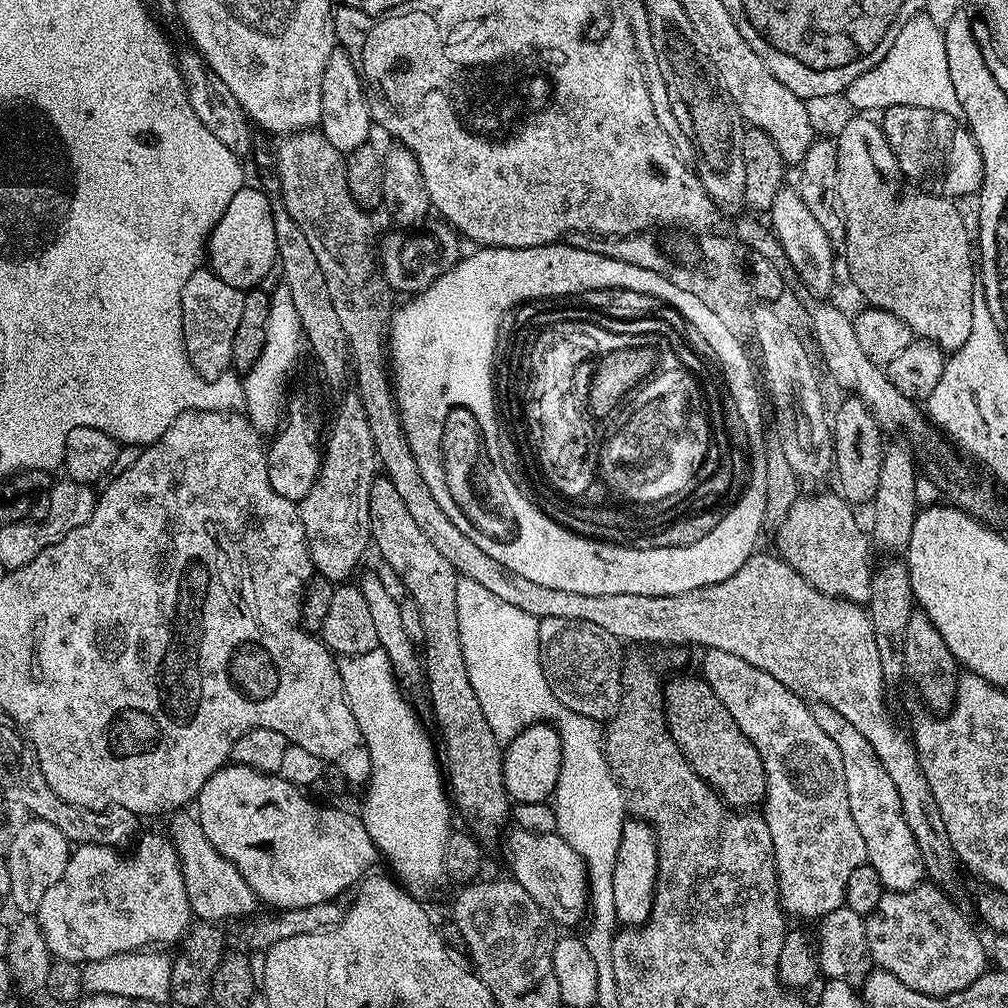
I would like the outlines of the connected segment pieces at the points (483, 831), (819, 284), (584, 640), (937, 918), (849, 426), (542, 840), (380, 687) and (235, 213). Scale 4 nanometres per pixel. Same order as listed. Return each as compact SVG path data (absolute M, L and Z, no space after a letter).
M380 474L376 479L371 481L368 486L368 527L370 529L370 540L380 551L378 554L380 560L390 562L390 566L394 566L394 574L398 574L400 581L404 583L405 593L414 602L414 606L418 606L418 615L422 618L422 638L424 639L422 645L422 676L426 681L428 680L428 700L432 703L432 716L436 719L436 724L440 727L440 736L444 739L444 752L442 748L442 756L448 759L448 768L446 764L446 780L450 785L451 795L454 797L455 807L462 815L468 819L467 827L470 829L473 836L481 842L487 842L492 840L500 832L500 827L503 826L504 820L509 819L510 816L510 794L506 790L504 785L504 748L498 742L498 739L494 738L494 733L490 730L489 723L486 722L485 715L482 714L481 703L478 702L477 695L474 692L474 688L470 686L469 675L466 674L466 663L462 654L462 645L458 636L458 623L457 623L457 577L458 573L454 570L454 566L450 566L450 562L446 562L446 558L442 558L442 554L436 547L430 542L430 538L426 538L426 534L422 534L422 530L414 522L413 516L406 511L406 506L402 503L402 497L399 496L398 490L394 487L394 482L390 482L388 477Z
M784 185L774 196L768 211L768 224L776 241L782 246L788 268L800 275L804 283L804 292L817 298L828 298L832 292L832 283L836 280L836 260L832 257L834 243L826 236L826 231L815 221L799 192L791 185Z
M546 618L540 621L538 626L538 638L540 639L541 662L542 670L545 671L545 676L550 682L550 690L552 696L558 698L561 709L573 712L574 714L582 714L582 718L590 718L591 720L599 720L607 722L612 719L612 715L618 710L620 698L620 672L622 661L621 641L614 638L614 634L602 630L602 626L590 626L590 622L578 622L574 618Z
M921 882L914 890L905 892L885 891L878 906L874 906L874 910L864 917L867 955L870 960L872 958L873 965L894 974L894 978L910 986L910 990L935 996L954 994L954 990L970 986L974 978L981 976L986 970L985 941L984 944L980 941L980 936L972 929L971 922L952 905L948 895L945 889L931 882Z
M849 395L836 408L836 413L831 413L830 427L832 429L832 454L834 457L834 477L840 483L839 495L843 496L849 504L859 506L869 503L878 490L878 470L882 466L882 454L884 453L885 437L882 435L880 423L870 414L870 410L857 396Z
M513 827L508 836L508 864L512 867L511 879L516 880L538 902L557 925L579 925L585 919L588 907L588 871L584 859L560 837L559 832L534 834Z
M376 647L369 653L357 656L345 656L339 661L339 665L348 704L358 726L364 730L364 741L370 750L370 778L366 785L368 800L362 801L358 809L360 821L367 824L370 838L376 842L377 857L383 860L384 856L385 862L392 864L396 871L395 879L413 893L428 892L440 879L445 879L446 842L448 835L454 831L454 808L446 791L441 765L440 768L436 765L437 749L436 752L432 749L432 740L428 737L427 730L420 725L415 710L404 701L405 693L396 675L392 673L392 660L384 653L383 648Z
M242 187L234 198L230 198L230 206L226 206L222 218L218 218L208 235L206 256L207 252L207 263L224 282L249 280L252 284L260 284L264 280L264 272L277 267L272 200L262 187Z

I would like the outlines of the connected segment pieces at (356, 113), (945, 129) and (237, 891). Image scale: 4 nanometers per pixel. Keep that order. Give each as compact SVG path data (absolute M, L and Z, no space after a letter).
M337 46L330 54L330 62L326 62L326 70L322 74L322 114L319 131L323 132L326 142L334 146L341 154L354 151L358 146L369 143L371 132L374 132L372 115L368 109L368 100L364 97L364 83L356 73L354 62Z
M890 106L885 108L878 120L880 129L886 134L886 142L890 142L890 150L894 150L894 158L898 158L900 171L913 185L926 186L927 191L943 194L948 198L956 196L975 197L980 191L980 183L984 181L982 154L963 123L938 110L922 109L917 106Z
M189 818L185 824L177 826L170 832L170 839L180 856L180 865L184 867L184 881L188 891L188 901L192 907L193 917L200 922L224 922L220 920L240 920L243 916L251 917L258 907L254 890L238 874L234 862L214 850L206 838L202 826L195 819Z

